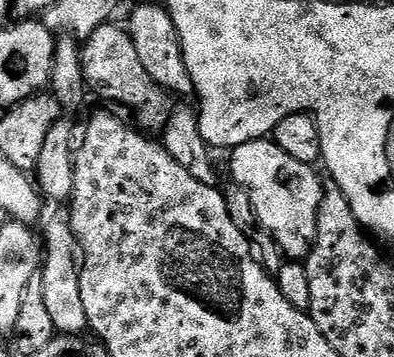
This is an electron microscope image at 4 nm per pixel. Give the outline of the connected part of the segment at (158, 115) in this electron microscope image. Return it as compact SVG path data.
M109 23L98 27L94 35L83 38L80 49L80 70L84 72L84 84L105 101L105 106L118 111L118 115L134 129L145 135L160 135L164 132L170 114L169 94L146 71L140 62L134 39L127 28Z

